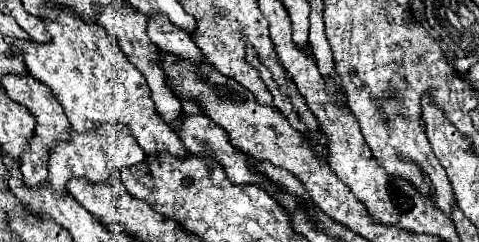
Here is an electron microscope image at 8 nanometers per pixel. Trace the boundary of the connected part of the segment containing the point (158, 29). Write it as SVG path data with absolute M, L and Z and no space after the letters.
M150 16L148 20L148 36L160 50L194 60L194 64L204 60L200 48L194 44L192 36L186 30L176 28L176 24L172 24L164 16Z

